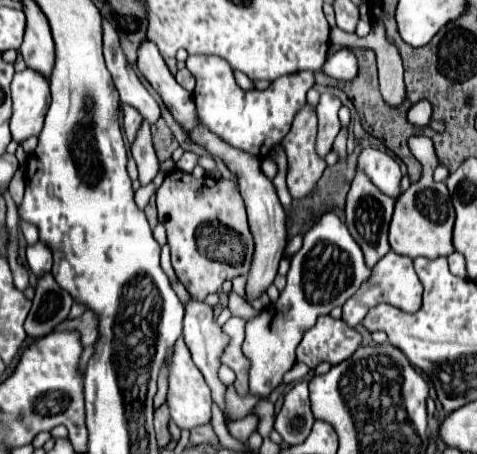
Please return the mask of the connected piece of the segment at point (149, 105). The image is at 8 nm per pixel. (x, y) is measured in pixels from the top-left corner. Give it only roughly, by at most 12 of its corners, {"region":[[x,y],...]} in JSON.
{"region":[[104,28],[106,68],[122,104],[136,108],[148,124],[160,106],[126,62],[116,28]]}

